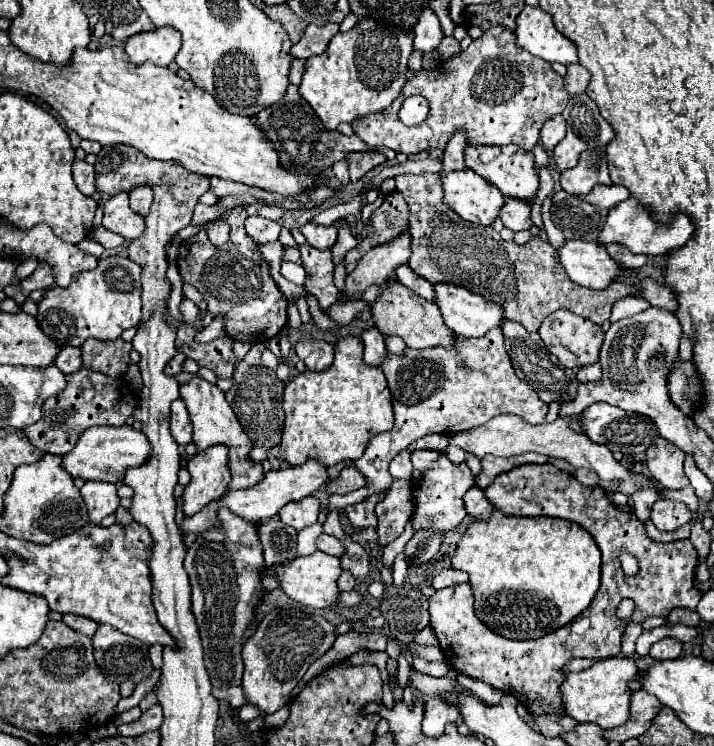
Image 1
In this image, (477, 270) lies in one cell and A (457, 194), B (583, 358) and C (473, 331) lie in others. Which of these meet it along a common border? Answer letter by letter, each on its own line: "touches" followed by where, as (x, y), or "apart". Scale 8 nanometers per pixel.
A: touches (455, 211)
B: touches (570, 311)
C: touches (474, 293)

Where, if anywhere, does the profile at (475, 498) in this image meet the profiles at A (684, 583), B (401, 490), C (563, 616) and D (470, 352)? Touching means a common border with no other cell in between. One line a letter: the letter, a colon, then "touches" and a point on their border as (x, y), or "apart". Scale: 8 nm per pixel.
A: touches (488, 500)
B: apart
C: touches (485, 519)
D: apart

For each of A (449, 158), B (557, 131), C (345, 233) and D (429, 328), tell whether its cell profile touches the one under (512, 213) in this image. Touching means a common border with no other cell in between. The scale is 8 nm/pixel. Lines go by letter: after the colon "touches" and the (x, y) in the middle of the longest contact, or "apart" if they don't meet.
A: apart
B: apart
C: apart
D: apart

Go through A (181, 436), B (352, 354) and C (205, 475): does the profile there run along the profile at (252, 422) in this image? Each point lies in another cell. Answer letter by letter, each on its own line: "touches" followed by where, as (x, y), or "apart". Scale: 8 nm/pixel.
A: apart
B: touches (282, 404)
C: apart

